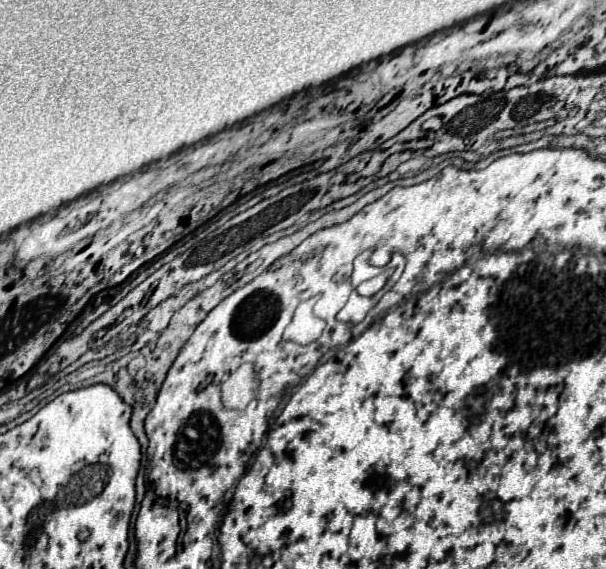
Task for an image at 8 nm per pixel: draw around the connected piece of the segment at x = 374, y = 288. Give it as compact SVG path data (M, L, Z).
M388 270L387 272L381 273L375 279L366 281L358 286L357 291L360 295L363 296L372 296L379 292L385 283L387 282L389 276L393 273L393 270Z

